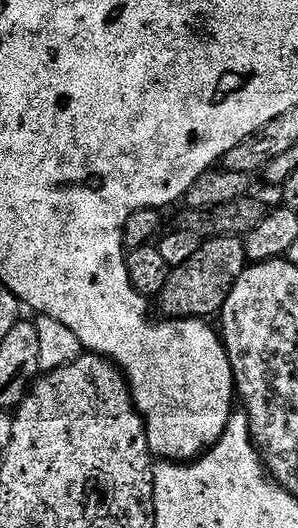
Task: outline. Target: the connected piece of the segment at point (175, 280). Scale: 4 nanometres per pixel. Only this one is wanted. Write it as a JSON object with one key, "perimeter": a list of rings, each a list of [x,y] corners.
{"perimeter":[[[212,236],[204,239],[199,245],[197,254],[193,254],[193,258],[189,258],[189,262],[171,270],[169,282],[165,282],[165,290],[161,290],[161,294],[157,297],[157,304],[163,311],[160,313],[173,320],[202,320],[218,317],[225,306],[225,298],[229,298],[229,290],[233,290],[237,278],[241,278],[241,274],[247,269],[248,263],[247,246],[240,237]]]}

